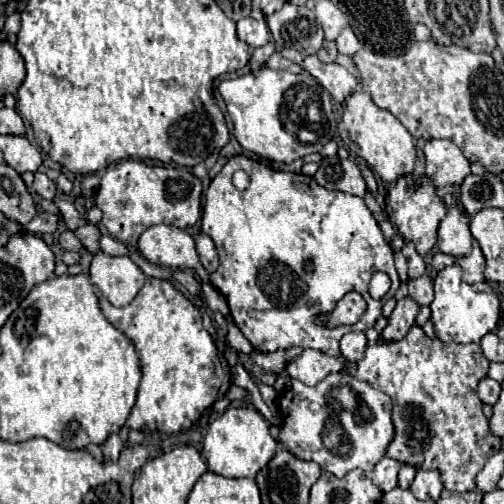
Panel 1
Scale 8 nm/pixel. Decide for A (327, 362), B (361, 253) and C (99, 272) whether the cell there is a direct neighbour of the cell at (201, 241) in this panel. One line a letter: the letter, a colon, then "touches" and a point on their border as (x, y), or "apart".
A: apart
B: touches (215, 247)
C: apart

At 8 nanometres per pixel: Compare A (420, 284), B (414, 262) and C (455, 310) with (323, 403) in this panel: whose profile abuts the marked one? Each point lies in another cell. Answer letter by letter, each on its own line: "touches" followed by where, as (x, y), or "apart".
A: apart
B: apart
C: apart

